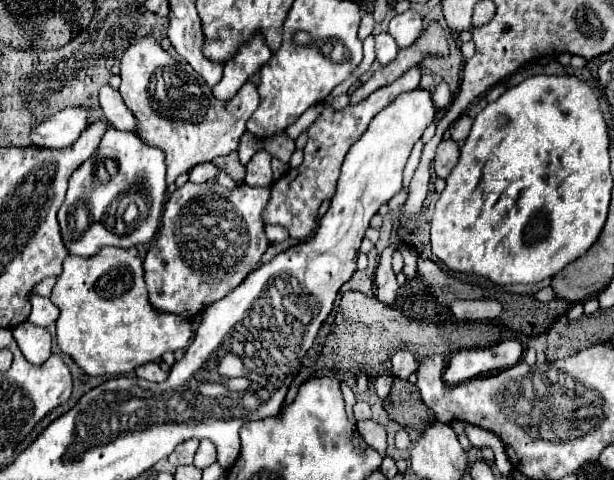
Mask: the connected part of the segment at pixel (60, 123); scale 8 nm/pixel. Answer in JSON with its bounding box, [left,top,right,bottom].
[30,107,88,149]

